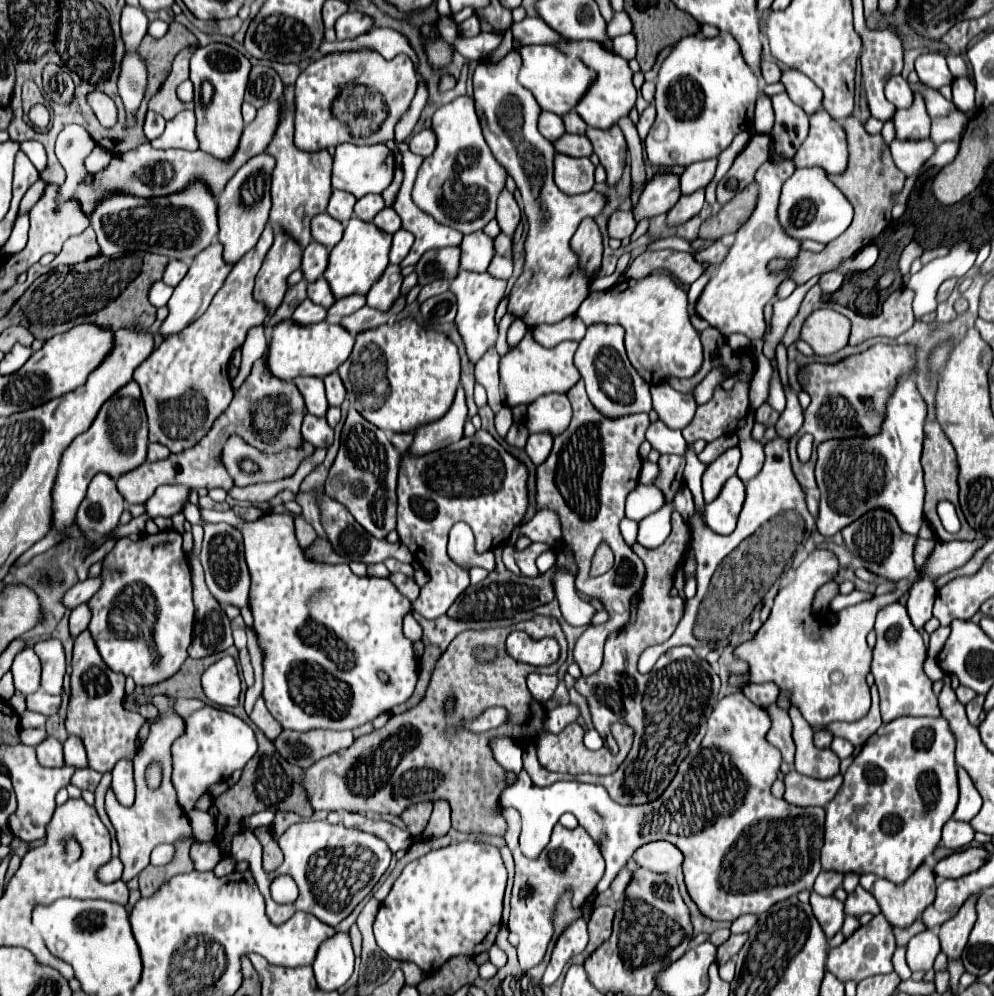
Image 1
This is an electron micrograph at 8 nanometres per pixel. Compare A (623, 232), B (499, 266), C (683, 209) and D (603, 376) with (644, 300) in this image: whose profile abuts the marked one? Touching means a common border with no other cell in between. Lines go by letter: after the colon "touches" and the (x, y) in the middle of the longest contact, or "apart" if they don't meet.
A: apart
B: apart
C: apart
D: touches (624, 348)

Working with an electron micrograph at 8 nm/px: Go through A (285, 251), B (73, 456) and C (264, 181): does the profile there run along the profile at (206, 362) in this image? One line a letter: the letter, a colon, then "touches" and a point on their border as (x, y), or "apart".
A: touches (257, 274)
B: touches (144, 408)
C: touches (254, 245)

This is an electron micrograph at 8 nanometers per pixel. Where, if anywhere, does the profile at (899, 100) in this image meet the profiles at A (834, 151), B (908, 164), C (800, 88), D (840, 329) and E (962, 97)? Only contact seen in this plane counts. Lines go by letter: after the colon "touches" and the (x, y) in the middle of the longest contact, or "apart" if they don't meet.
A: apart
B: apart
C: apart
D: apart
E: apart

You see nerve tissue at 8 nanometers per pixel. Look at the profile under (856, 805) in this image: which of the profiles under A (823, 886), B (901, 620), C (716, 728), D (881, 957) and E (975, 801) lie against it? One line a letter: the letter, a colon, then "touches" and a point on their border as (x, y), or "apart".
A: touches (834, 870)
B: touches (911, 716)
C: touches (823, 838)
D: apart
E: touches (958, 791)

